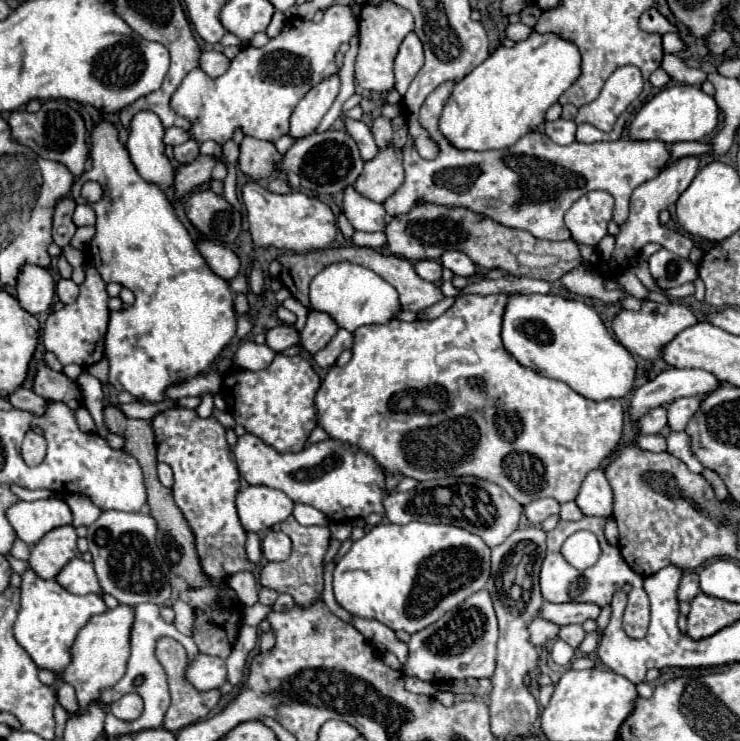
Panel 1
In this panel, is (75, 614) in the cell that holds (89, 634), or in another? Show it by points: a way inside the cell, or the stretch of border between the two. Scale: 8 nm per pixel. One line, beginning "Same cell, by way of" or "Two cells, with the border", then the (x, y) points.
Two cells, with the border (62, 671), (65, 671), (69, 662), (71, 662), (70, 649), (79, 630), (93, 616), (103, 614), (108, 609)

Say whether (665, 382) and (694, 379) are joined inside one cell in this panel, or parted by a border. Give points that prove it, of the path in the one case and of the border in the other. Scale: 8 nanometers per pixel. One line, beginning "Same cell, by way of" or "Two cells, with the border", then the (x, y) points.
Same cell, by way of (679, 380)

